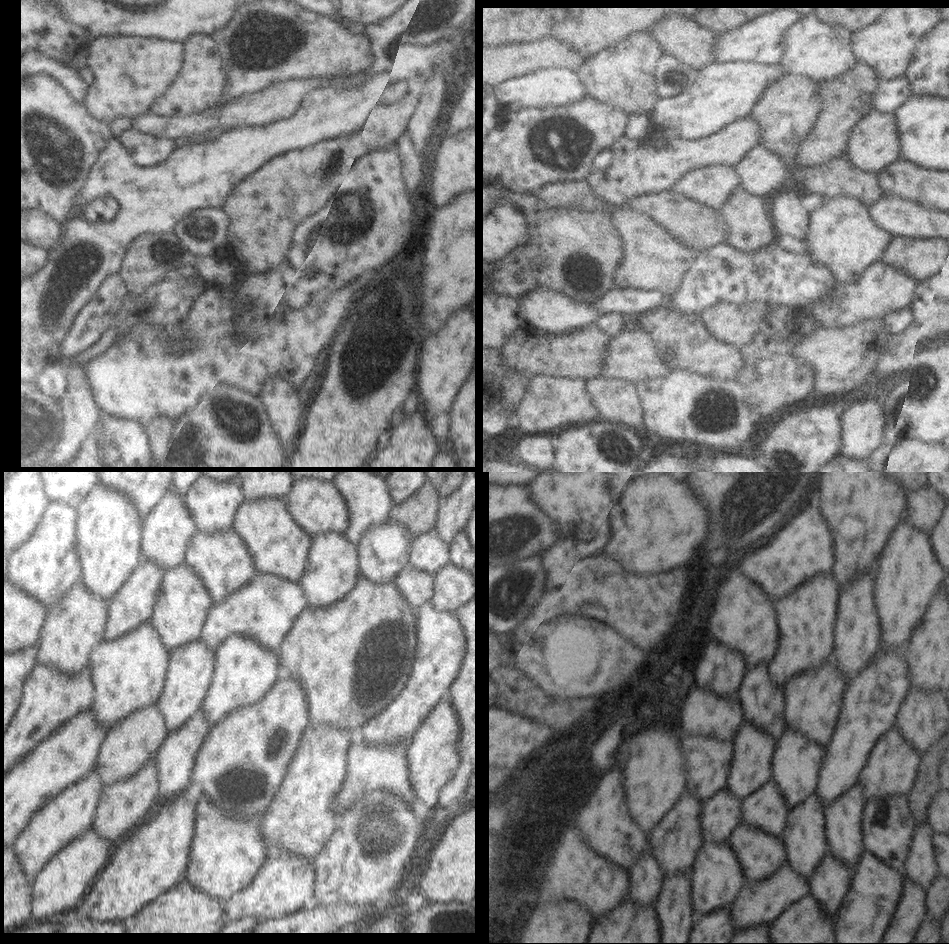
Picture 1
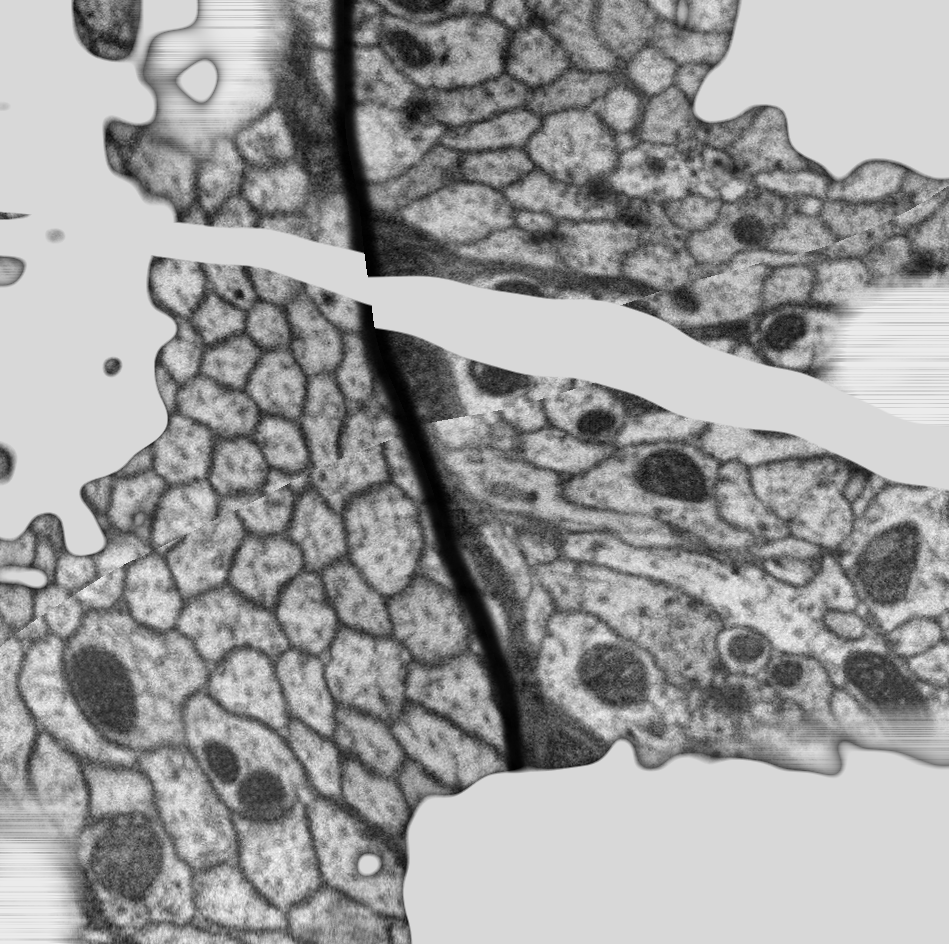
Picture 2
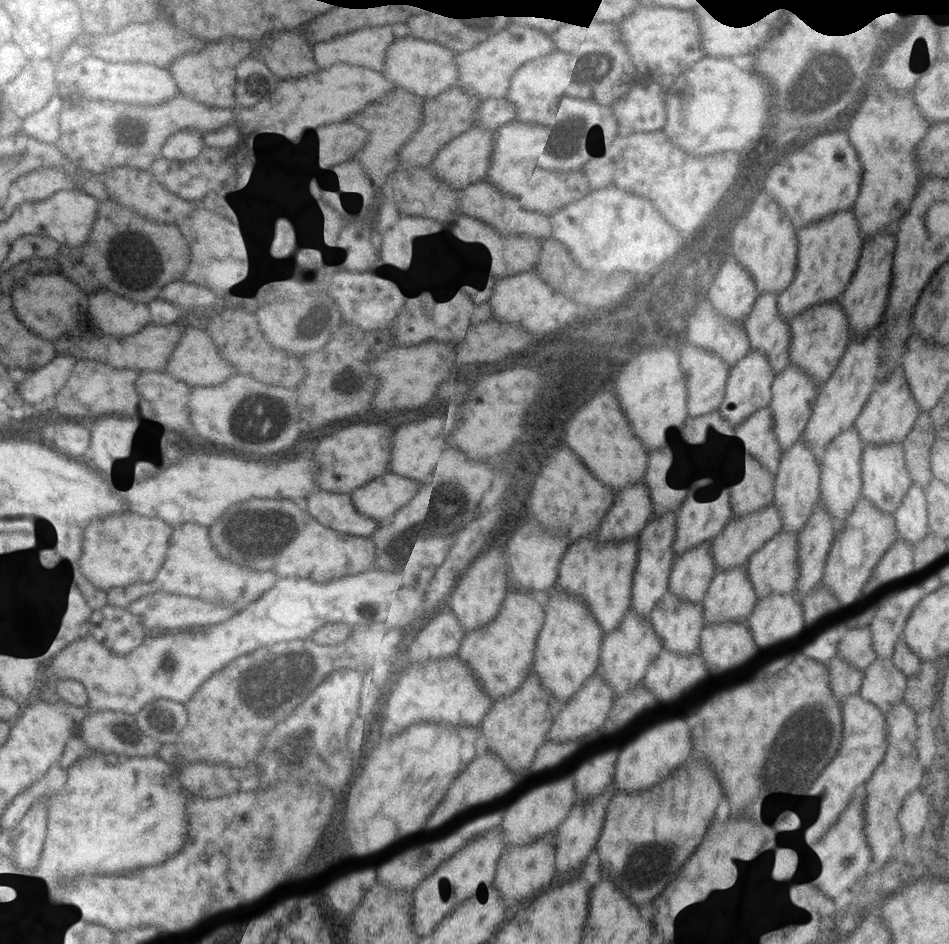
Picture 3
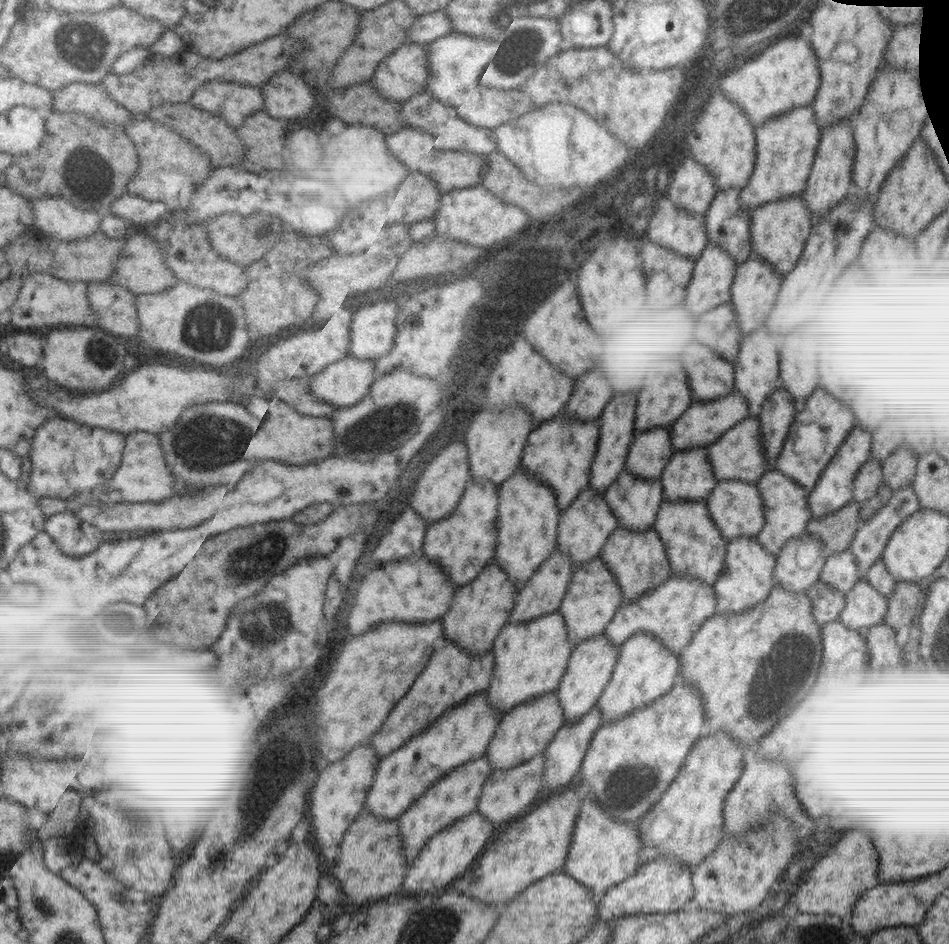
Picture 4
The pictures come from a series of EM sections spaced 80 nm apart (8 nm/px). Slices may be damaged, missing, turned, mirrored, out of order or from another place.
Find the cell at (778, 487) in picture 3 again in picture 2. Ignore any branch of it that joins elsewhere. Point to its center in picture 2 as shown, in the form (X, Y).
(180, 345)

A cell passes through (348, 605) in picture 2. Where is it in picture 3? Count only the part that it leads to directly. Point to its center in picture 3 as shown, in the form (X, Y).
(585, 712)

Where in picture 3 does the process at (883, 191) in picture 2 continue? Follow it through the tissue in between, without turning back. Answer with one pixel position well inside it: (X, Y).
(115, 316)

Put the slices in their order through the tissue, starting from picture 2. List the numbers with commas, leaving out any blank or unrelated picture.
2, 1, 4, 3

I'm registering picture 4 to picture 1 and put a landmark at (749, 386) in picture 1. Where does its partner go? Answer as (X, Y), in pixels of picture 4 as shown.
(243, 308)

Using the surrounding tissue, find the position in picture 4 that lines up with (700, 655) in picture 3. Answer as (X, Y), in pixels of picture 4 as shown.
(649, 540)

